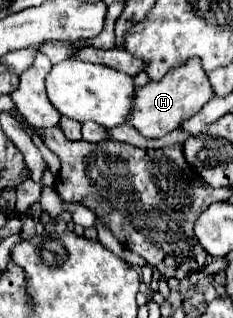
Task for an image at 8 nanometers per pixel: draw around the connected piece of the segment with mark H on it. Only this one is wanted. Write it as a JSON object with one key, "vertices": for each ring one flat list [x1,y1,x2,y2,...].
{"vertices":[[190,58,186,64,168,70,168,74,160,82,148,82,142,88,134,90,132,110,126,118,126,124,134,126,144,138,162,138,168,132,180,128,184,120,200,112,200,108,212,98,212,88,208,86,208,78,200,66,198,58]]}

